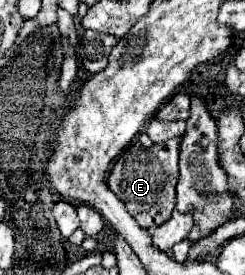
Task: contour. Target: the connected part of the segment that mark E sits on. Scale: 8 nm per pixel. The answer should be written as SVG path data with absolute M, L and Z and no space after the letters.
M168 139L164 143L152 145L150 149L142 147L138 141L126 147L126 151L116 159L110 175L110 191L126 205L130 215L138 221L140 227L162 225L170 219L176 205L176 181L178 181L178 143L180 139Z

